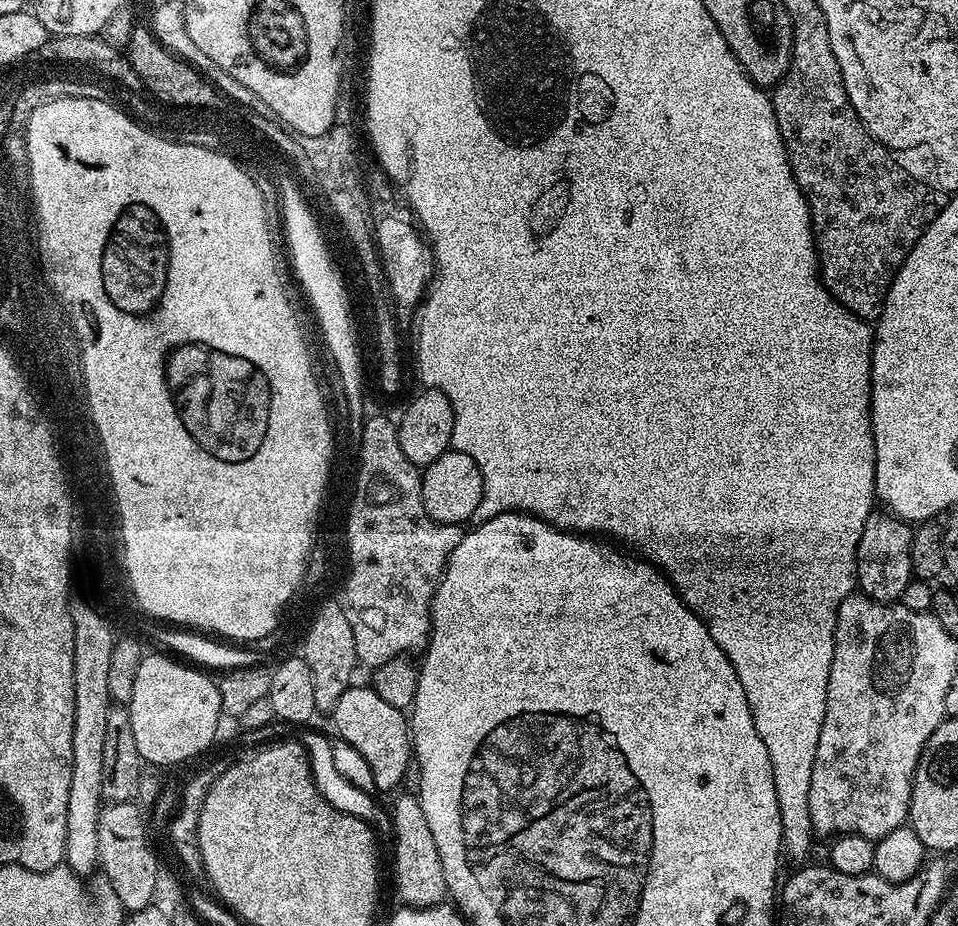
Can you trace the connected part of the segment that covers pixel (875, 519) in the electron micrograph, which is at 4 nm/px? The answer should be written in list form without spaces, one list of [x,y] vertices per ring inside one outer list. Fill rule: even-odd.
[[[884,510],[873,511],[866,518],[866,526],[862,526],[862,538],[858,538],[856,547],[856,583],[863,595],[871,600],[877,600],[879,604],[895,604],[900,595],[906,590],[906,586],[914,579],[912,574],[912,534],[914,528],[911,523],[897,520],[895,516]]]

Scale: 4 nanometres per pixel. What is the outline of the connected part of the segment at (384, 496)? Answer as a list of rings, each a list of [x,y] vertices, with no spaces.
[[[368,416],[363,421],[361,456],[364,457],[364,480],[360,480],[360,496],[364,500],[356,500],[356,508],[352,508],[352,560],[356,560],[356,572],[352,572],[352,584],[348,584],[348,617],[351,617],[353,627],[356,629],[356,641],[359,644],[360,656],[363,657],[362,665],[375,666],[390,662],[390,658],[412,654],[412,651],[423,649],[427,645],[428,637],[432,630],[432,599],[436,593],[436,587],[440,585],[440,576],[448,564],[448,556],[462,542],[465,529],[459,524],[437,524],[427,516],[423,508],[423,500],[420,497],[421,469],[411,464],[399,446],[399,434],[397,425],[387,416]]]

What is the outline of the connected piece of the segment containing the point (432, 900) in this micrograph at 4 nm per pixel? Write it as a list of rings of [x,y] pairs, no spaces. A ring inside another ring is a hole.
[[[402,794],[390,808],[394,837],[394,870],[396,872],[396,890],[403,905],[411,908],[428,908],[443,903],[447,897],[445,875],[442,860],[438,855],[434,834],[427,825],[426,814],[422,811],[417,795]]]

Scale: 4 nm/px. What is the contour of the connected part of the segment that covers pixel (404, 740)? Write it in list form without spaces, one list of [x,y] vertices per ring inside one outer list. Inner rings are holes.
[[[349,686],[342,698],[338,698],[331,710],[330,719],[336,723],[336,736],[365,758],[377,789],[388,792],[403,782],[408,772],[408,763],[411,765],[414,760],[410,724],[401,709],[390,706],[390,702],[382,702],[372,687],[356,687]]]

